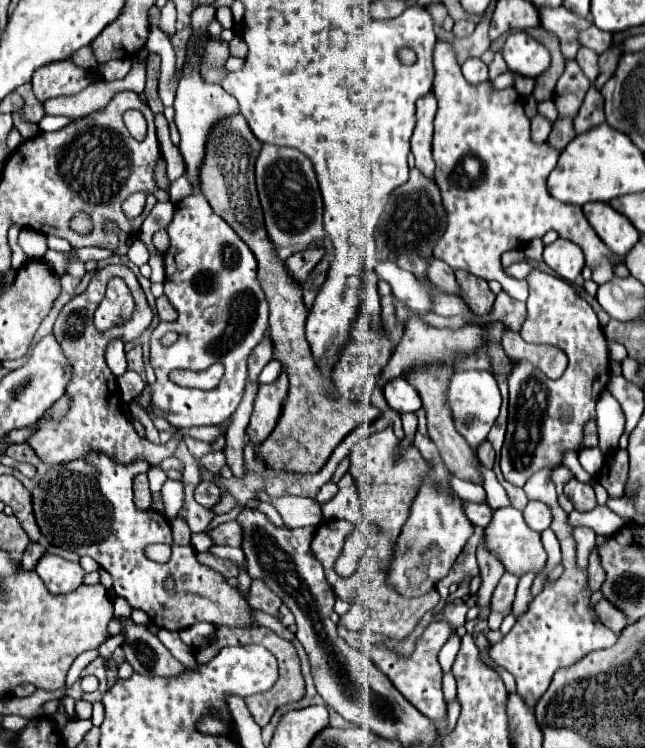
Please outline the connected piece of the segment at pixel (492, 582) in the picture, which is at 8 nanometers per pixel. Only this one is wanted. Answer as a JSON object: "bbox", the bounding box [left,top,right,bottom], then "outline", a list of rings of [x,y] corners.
{"bbox":[477,536,503,618],"outline":[[[483,536],[479,546],[477,546],[477,562],[481,568],[481,588],[479,588],[479,600],[477,604],[483,608],[483,612],[479,614],[481,618],[489,616],[489,602],[491,602],[491,594],[499,582],[499,578],[503,576],[503,564],[495,558],[495,554],[491,554],[487,550],[487,538]]]}

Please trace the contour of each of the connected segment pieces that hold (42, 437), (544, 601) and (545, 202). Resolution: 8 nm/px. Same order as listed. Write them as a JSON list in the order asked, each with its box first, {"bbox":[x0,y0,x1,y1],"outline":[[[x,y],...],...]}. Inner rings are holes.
[{"bbox":[29,264,231,464],"outline":[[[109,264],[101,270],[97,270],[87,286],[87,290],[83,294],[71,298],[63,306],[63,310],[53,326],[53,334],[59,338],[59,342],[65,350],[65,356],[69,358],[69,362],[73,366],[73,378],[67,386],[67,394],[71,396],[71,408],[61,422],[53,422],[53,420],[45,422],[43,420],[39,430],[29,438],[31,448],[37,452],[37,456],[41,460],[45,460],[49,464],[57,464],[57,462],[87,458],[91,452],[99,452],[99,454],[107,454],[111,460],[121,462],[121,464],[129,464],[135,460],[147,460],[149,464],[159,464],[167,456],[175,454],[179,442],[185,436],[205,440],[205,442],[215,442],[219,436],[223,436],[227,432],[231,418],[219,426],[177,430],[177,434],[167,444],[157,446],[157,444],[151,444],[147,438],[141,438],[137,434],[137,430],[133,428],[133,424],[127,420],[127,416],[121,412],[121,398],[117,396],[117,380],[115,380],[113,372],[109,370],[109,366],[105,364],[107,344],[111,340],[131,342],[131,340],[139,338],[151,326],[151,320],[153,320],[153,310],[149,308],[149,302],[145,298],[143,288],[137,282],[137,276],[133,274],[131,268],[117,266],[117,264]],[[113,276],[123,278],[127,282],[127,286],[131,286],[131,292],[135,296],[135,310],[129,322],[105,332],[97,332],[93,326],[93,312],[99,306],[99,302],[103,300],[107,282]]]},{"bbox":[491,468,617,708],"outline":[[[543,468],[535,472],[527,484],[523,486],[529,500],[541,500],[553,510],[553,532],[557,534],[561,542],[563,552],[563,576],[549,584],[545,582],[545,588],[541,594],[533,598],[529,604],[529,610],[517,618],[517,624],[511,628],[511,632],[491,648],[491,660],[505,670],[509,670],[517,682],[517,692],[525,698],[525,702],[533,708],[537,700],[543,696],[543,692],[549,688],[551,678],[557,668],[569,666],[583,658],[585,654],[601,648],[611,648],[617,642],[617,634],[613,634],[609,628],[605,628],[597,618],[589,612],[589,596],[585,594],[587,586],[587,572],[577,570],[575,566],[575,540],[571,536],[571,526],[567,526],[567,514],[557,504],[557,492],[555,484],[551,480],[551,468]]]},{"bbox":[433,40,613,302],"outline":[[[437,40],[433,50],[433,66],[435,66],[435,82],[433,94],[439,102],[439,110],[435,116],[435,134],[433,134],[433,158],[435,158],[435,182],[441,190],[443,206],[447,212],[447,230],[435,244],[433,256],[443,258],[453,270],[463,268],[483,280],[497,280],[512,298],[526,302],[529,296],[529,286],[525,279],[518,280],[507,275],[501,266],[501,254],[515,248],[525,248],[531,240],[541,238],[545,232],[555,230],[561,238],[575,242],[581,246],[585,254],[587,266],[593,268],[593,282],[605,284],[613,276],[613,266],[607,260],[607,246],[601,242],[593,226],[587,222],[583,210],[573,204],[563,204],[555,200],[547,192],[547,176],[555,168],[559,150],[555,150],[549,142],[533,142],[529,130],[529,118],[523,110],[523,104],[515,96],[515,88],[497,90],[493,84],[469,84],[457,62],[455,50],[451,42]]]}]

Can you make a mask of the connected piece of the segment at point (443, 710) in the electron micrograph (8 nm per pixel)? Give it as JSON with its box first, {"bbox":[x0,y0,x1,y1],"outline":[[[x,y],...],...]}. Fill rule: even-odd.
{"bbox":[370,620,453,730],"outline":[[[433,620],[423,634],[417,638],[415,642],[415,650],[411,654],[399,654],[395,650],[391,650],[385,644],[374,644],[370,650],[370,660],[391,680],[391,684],[419,710],[423,712],[429,720],[435,722],[435,726],[439,730],[447,728],[447,702],[443,698],[441,686],[439,686],[439,676],[441,666],[438,662],[438,653],[443,644],[448,640],[453,628],[447,620]]]}

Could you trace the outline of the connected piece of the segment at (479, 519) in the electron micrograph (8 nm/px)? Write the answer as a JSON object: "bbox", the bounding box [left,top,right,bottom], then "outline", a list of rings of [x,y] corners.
{"bbox":[463,500,493,528],"outline":[[[465,500],[465,502],[463,502],[463,508],[465,508],[467,518],[469,518],[475,526],[485,528],[485,526],[491,522],[493,510],[491,510],[487,504],[477,504],[477,502],[469,502],[469,500]]]}

